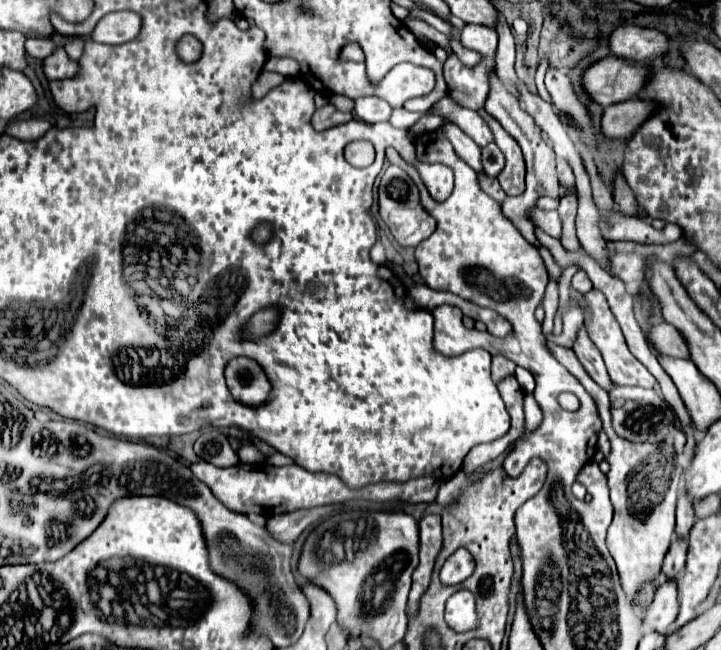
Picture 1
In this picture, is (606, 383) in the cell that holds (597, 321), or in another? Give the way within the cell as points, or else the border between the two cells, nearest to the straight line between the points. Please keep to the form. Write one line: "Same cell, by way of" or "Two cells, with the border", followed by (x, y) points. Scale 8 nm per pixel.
Two cells, with the border (583, 327), (586, 329), (587, 335), (594, 343), (594, 346), (600, 351), (608, 374), (615, 385)

